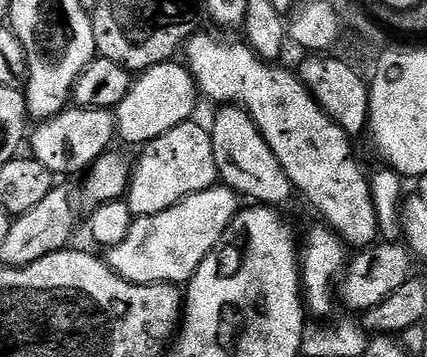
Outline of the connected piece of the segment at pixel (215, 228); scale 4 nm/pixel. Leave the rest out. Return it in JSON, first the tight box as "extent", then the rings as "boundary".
{"extent":[105,184,240,286],"boundary":[[[216,184],[210,190],[197,192],[181,200],[165,212],[157,212],[157,216],[135,218],[129,228],[129,236],[125,236],[121,244],[112,246],[106,251],[105,261],[119,277],[138,286],[152,286],[158,282],[186,284],[190,282],[200,264],[222,243],[224,232],[231,226],[231,221],[239,215],[240,209],[240,195],[225,185]]]}

